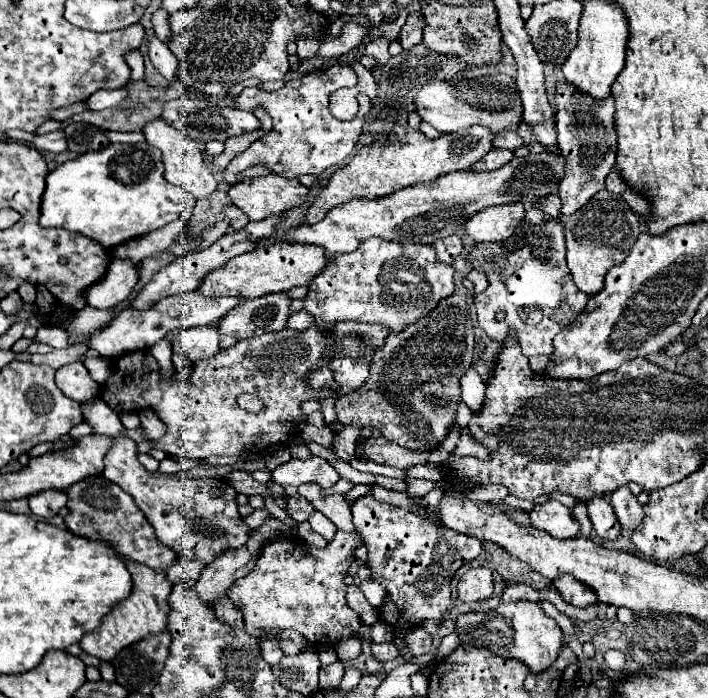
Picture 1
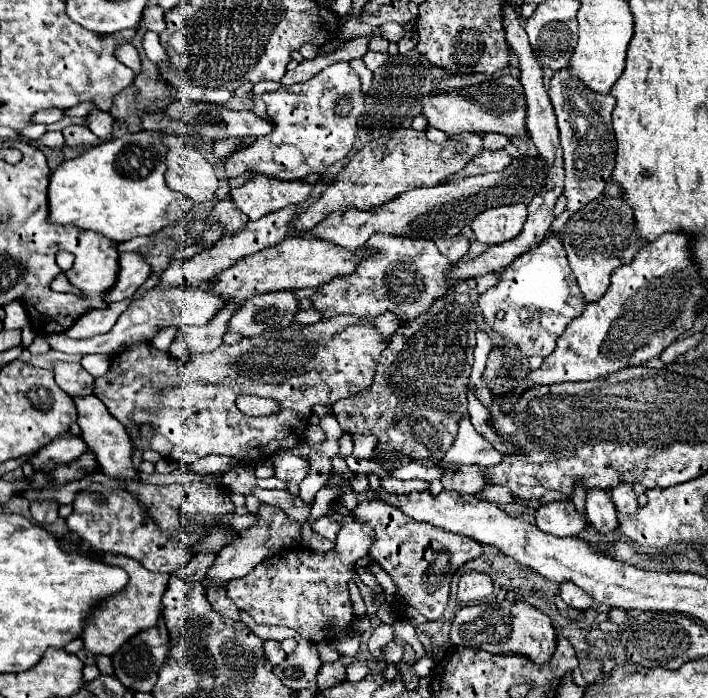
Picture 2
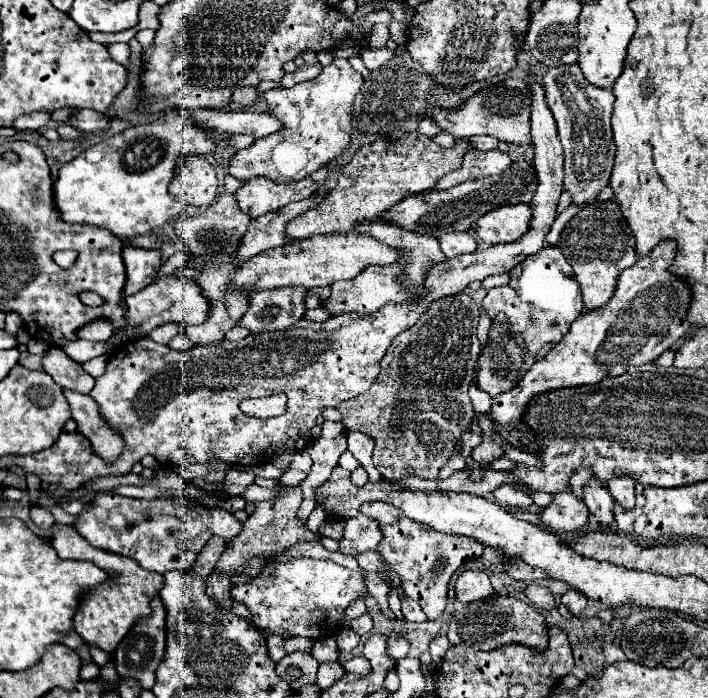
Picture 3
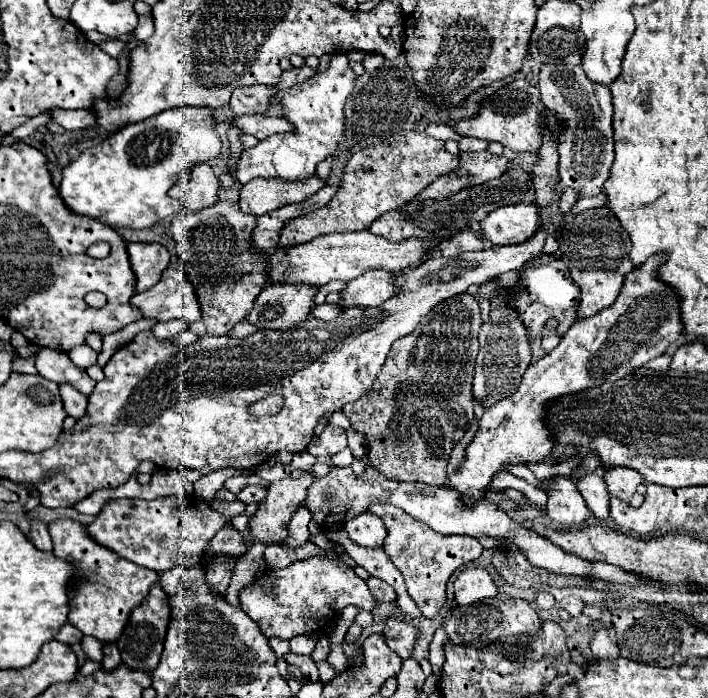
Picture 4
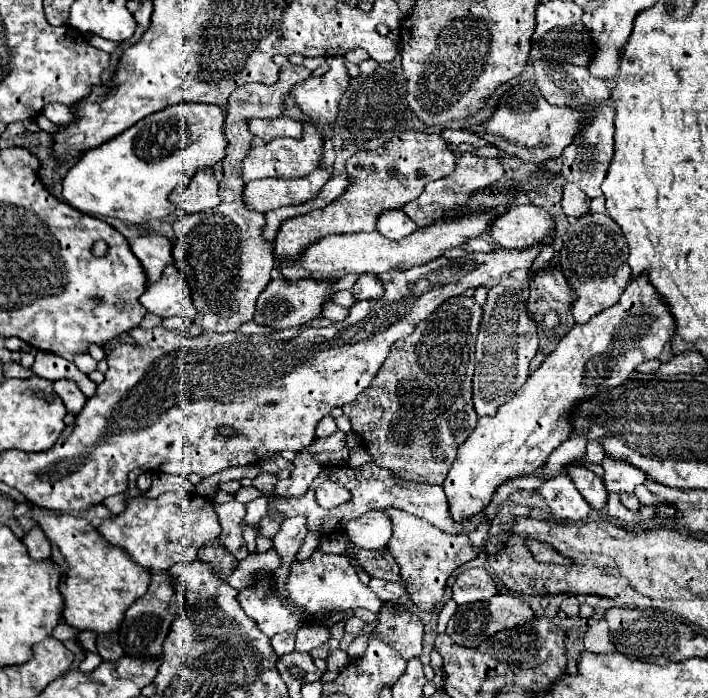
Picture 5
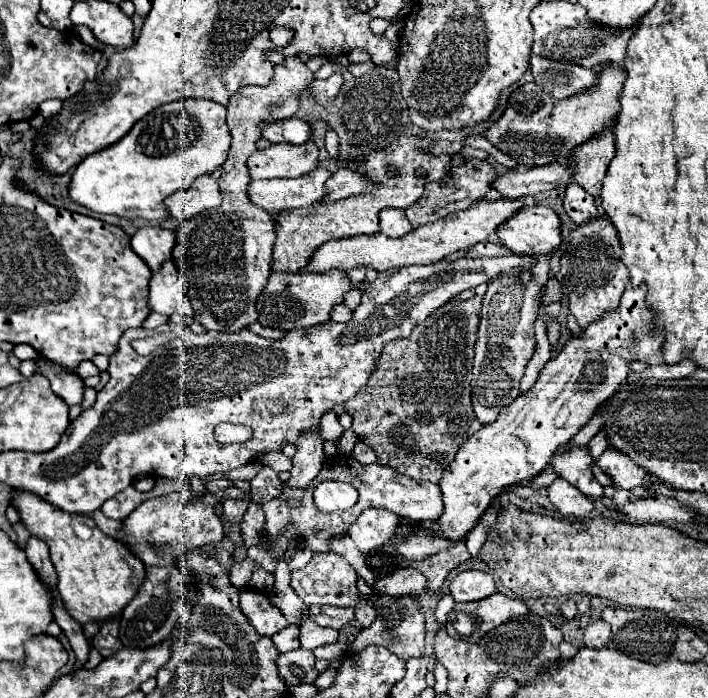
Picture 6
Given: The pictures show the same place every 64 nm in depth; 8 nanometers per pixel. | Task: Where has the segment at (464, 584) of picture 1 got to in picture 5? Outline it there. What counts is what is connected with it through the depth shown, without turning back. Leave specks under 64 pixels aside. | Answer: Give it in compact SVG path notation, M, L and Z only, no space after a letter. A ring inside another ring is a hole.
M472 568L462 572L452 586L452 598L456 600L456 604L488 600L496 592L498 592L496 582L490 578L490 574L484 568Z

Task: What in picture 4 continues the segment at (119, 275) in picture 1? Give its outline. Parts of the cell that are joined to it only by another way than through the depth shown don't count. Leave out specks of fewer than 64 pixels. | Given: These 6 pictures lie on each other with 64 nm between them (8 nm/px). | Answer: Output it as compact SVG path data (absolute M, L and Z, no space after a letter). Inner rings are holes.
M130 242L128 254L130 254L132 270L138 280L136 282L138 292L152 288L170 264L168 250L158 242L148 242L148 244L146 242Z

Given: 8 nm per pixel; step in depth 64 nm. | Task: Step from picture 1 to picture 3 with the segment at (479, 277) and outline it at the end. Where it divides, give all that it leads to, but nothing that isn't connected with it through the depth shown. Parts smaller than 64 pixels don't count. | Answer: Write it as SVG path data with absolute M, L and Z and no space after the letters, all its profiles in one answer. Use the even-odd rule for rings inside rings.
M507 273L500 274L500 275L492 275L486 277L481 282L481 287L484 289L491 289L494 287L500 287L506 285L509 282L509 275Z

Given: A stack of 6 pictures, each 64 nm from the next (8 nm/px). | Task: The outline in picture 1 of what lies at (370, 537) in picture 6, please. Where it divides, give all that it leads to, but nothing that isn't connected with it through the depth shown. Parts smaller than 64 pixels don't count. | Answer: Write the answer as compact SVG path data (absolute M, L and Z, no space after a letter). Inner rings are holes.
M338 530L334 540L326 548L314 548L304 544L300 538L296 540L274 540L262 548L262 556L258 558L254 570L238 578L228 590L228 598L236 604L236 608L244 614L244 626L252 636L260 636L264 628L290 628L302 634L310 644L336 644L342 638L360 638L370 642L370 626L362 624L358 612L354 612L346 602L346 584L344 576L354 560L354 552L362 546L362 538L358 532L342 532Z

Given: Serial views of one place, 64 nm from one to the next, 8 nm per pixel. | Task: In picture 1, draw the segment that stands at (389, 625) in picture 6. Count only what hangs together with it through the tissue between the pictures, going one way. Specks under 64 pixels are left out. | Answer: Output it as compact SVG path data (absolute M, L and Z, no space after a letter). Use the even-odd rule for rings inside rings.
M390 642L390 644L376 644L376 646L372 646L372 652L374 652L374 656L378 660L394 660L400 654L398 648L394 646L394 642Z

